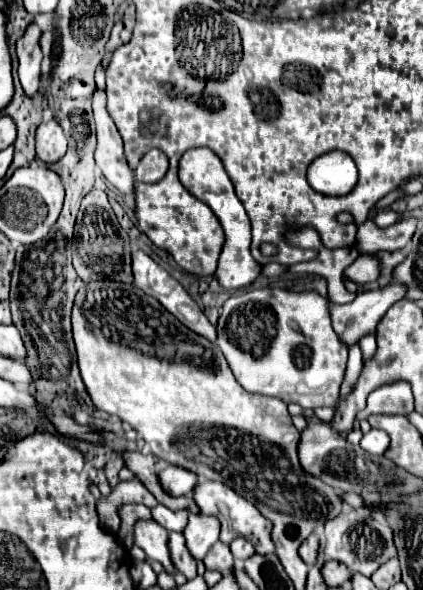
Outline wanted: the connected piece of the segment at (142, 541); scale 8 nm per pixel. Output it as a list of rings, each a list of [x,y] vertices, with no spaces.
[[[143,520],[135,524],[135,544],[145,550],[149,560],[161,562],[167,574],[177,574],[169,554],[169,532],[155,520]]]

